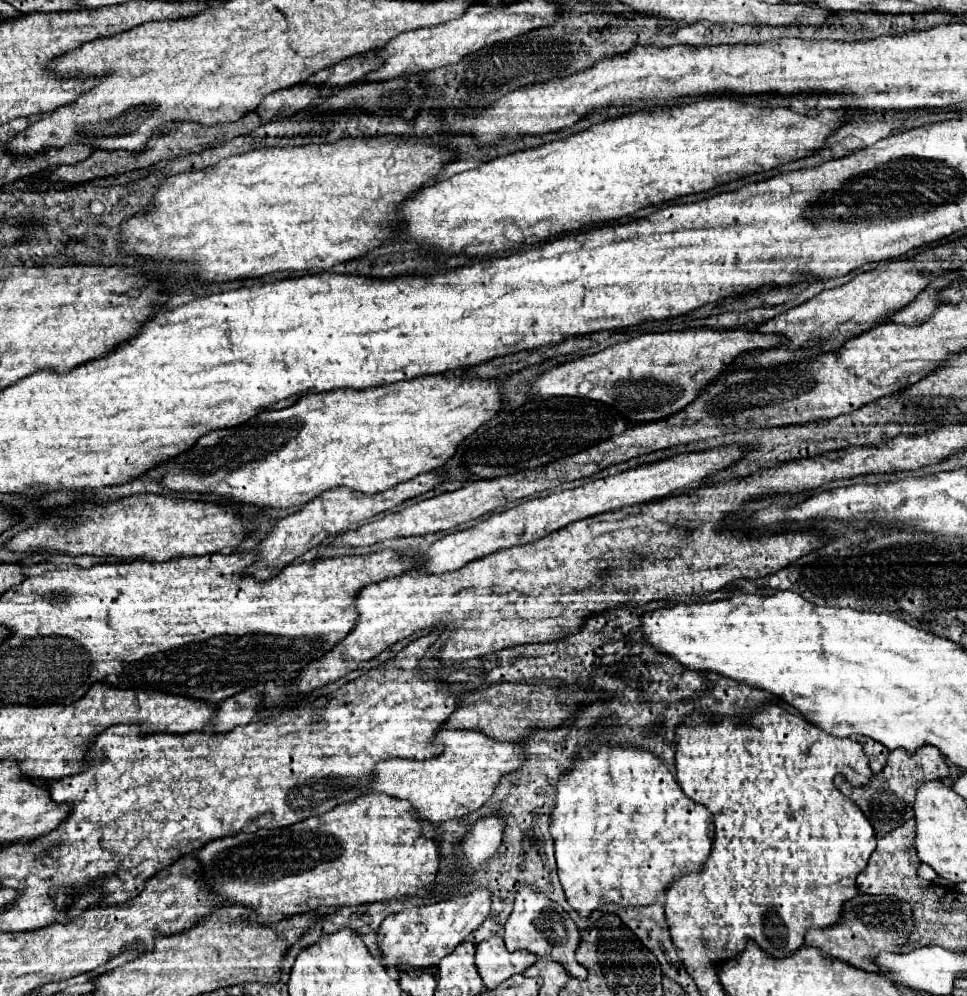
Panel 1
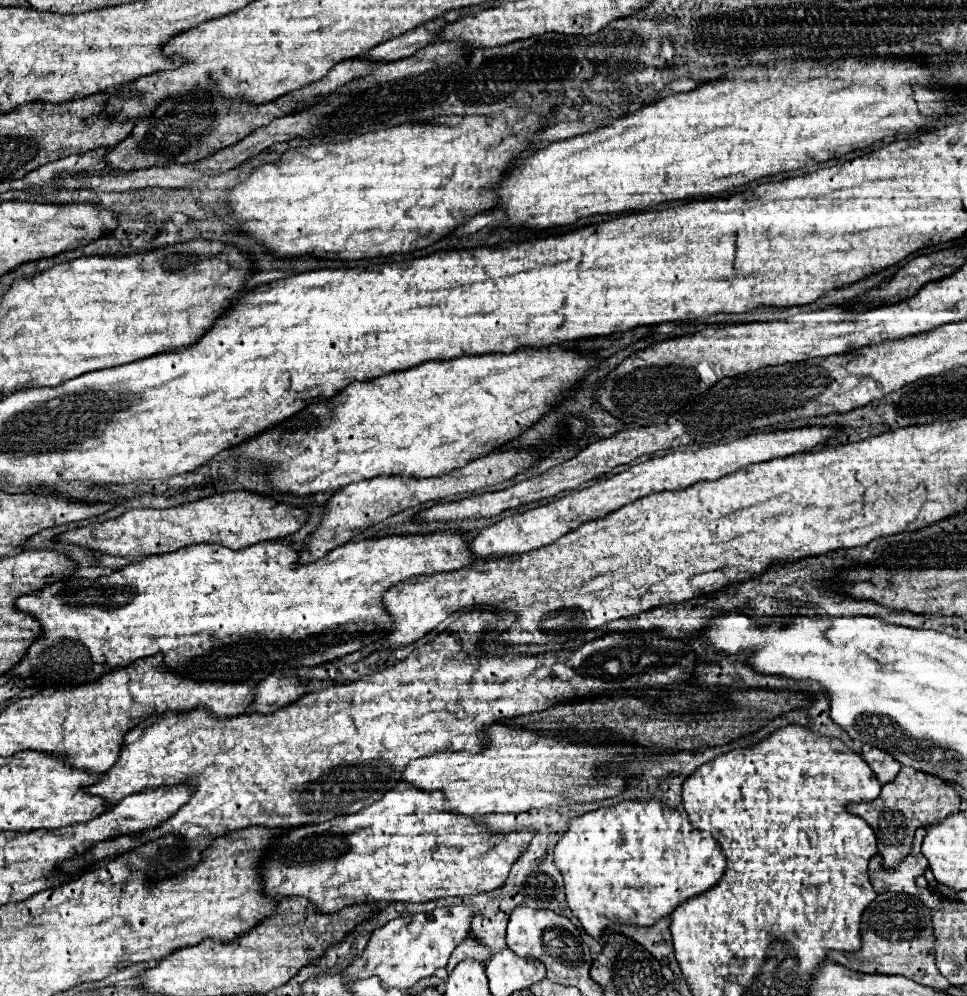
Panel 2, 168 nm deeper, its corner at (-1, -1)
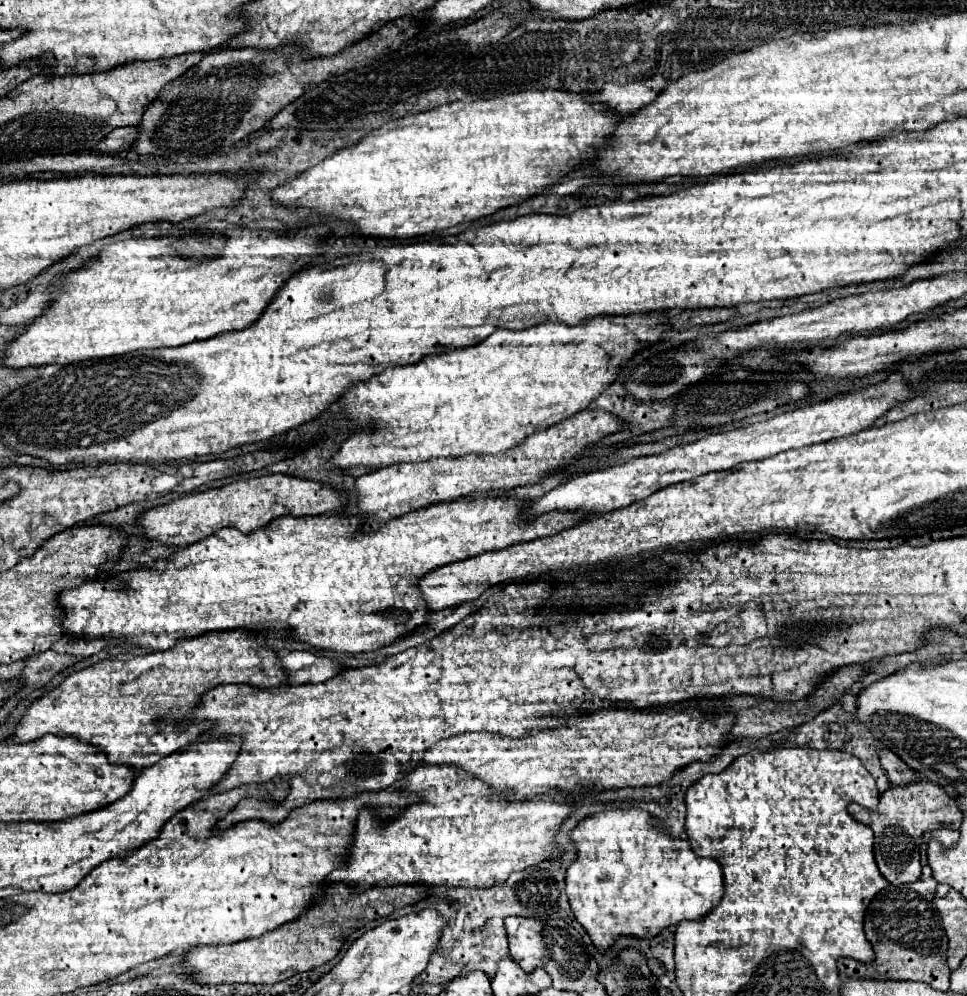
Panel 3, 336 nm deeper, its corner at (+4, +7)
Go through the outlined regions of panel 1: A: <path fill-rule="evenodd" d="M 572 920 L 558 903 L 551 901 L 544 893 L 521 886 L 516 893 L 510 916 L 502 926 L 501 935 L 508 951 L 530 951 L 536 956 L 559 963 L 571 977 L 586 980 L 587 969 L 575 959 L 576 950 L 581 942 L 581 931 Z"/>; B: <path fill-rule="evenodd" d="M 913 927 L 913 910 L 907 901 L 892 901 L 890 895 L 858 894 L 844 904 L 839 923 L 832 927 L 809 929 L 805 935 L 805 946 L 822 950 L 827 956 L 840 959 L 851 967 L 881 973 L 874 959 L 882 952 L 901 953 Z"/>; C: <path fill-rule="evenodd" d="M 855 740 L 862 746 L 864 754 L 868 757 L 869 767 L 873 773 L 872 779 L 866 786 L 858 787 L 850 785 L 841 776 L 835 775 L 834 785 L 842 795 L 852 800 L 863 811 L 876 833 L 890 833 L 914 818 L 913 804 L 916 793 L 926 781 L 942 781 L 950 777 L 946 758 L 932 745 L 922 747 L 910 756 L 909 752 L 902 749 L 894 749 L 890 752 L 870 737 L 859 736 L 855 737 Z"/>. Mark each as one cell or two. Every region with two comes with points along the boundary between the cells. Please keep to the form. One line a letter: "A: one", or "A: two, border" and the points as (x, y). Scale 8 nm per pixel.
A: one
B: one
C: two, border (891, 752), (887, 756), (885, 765), (873, 774)

